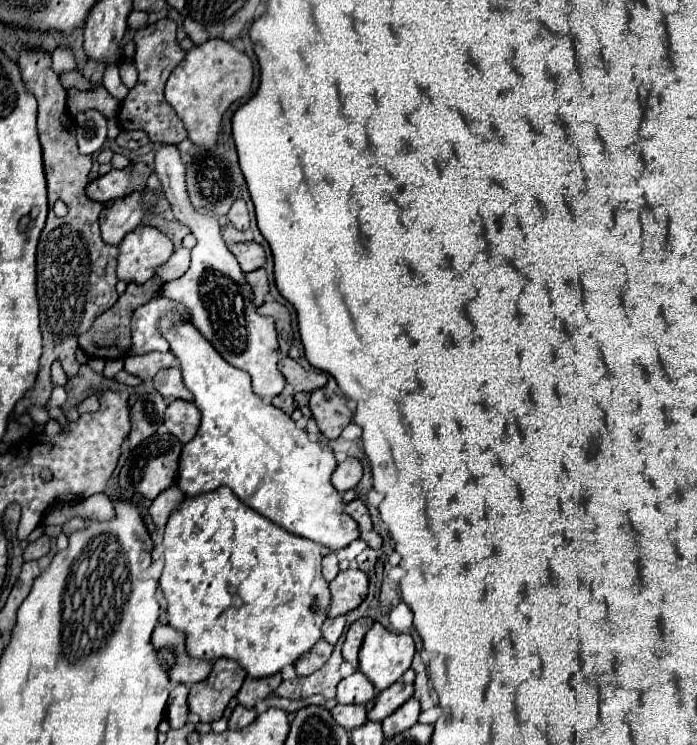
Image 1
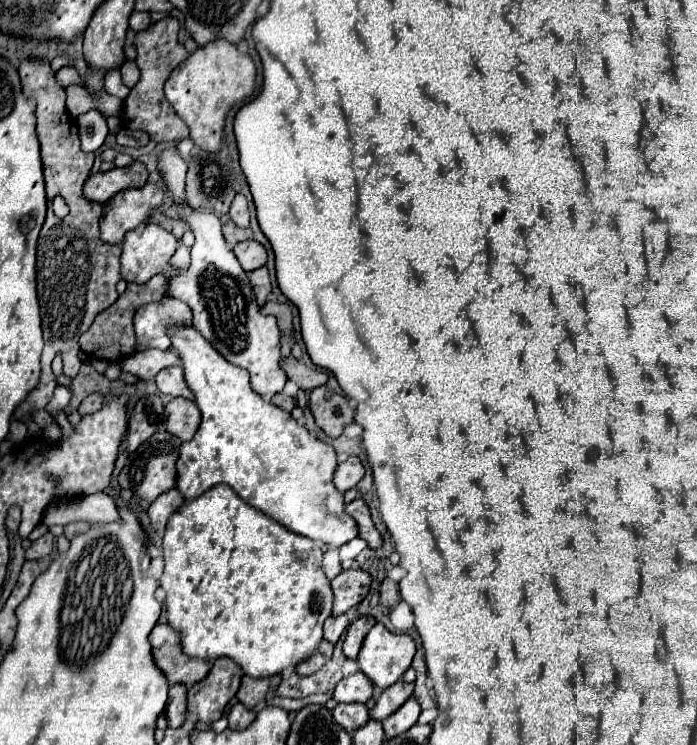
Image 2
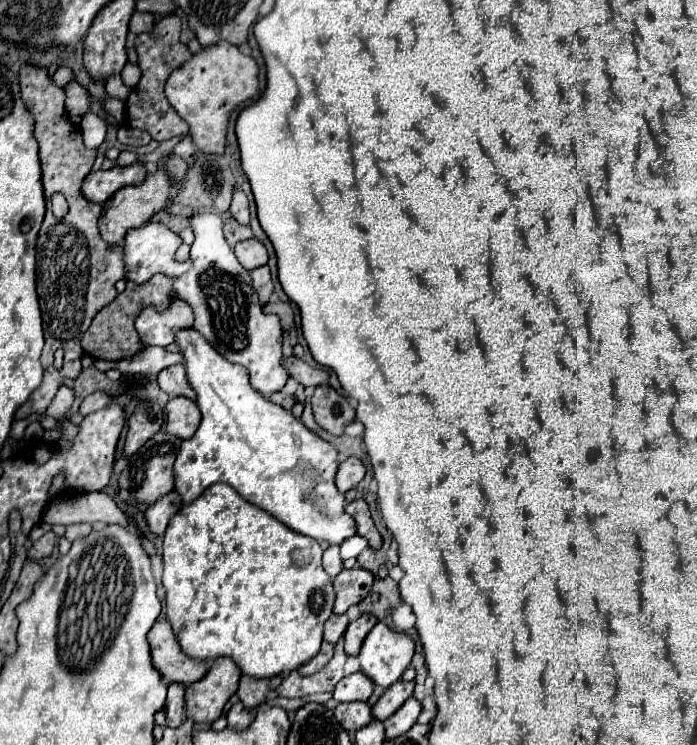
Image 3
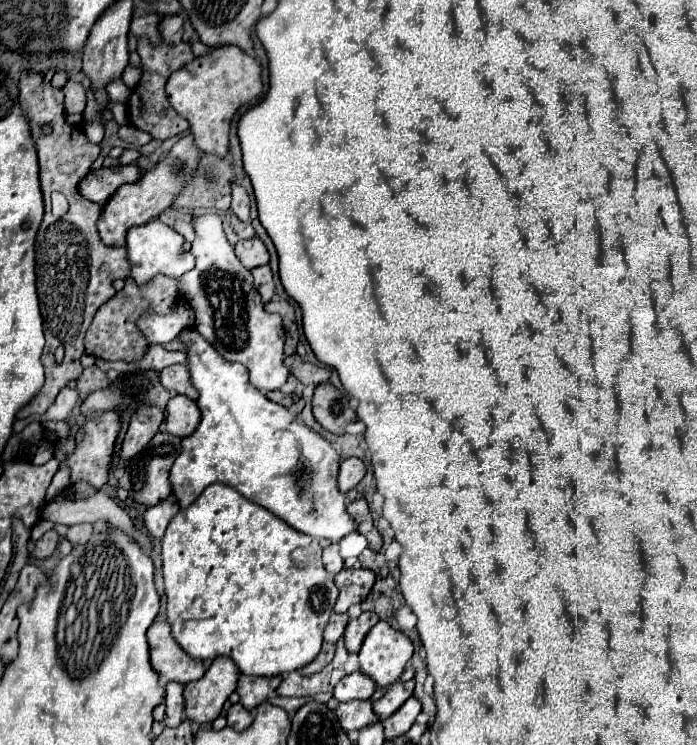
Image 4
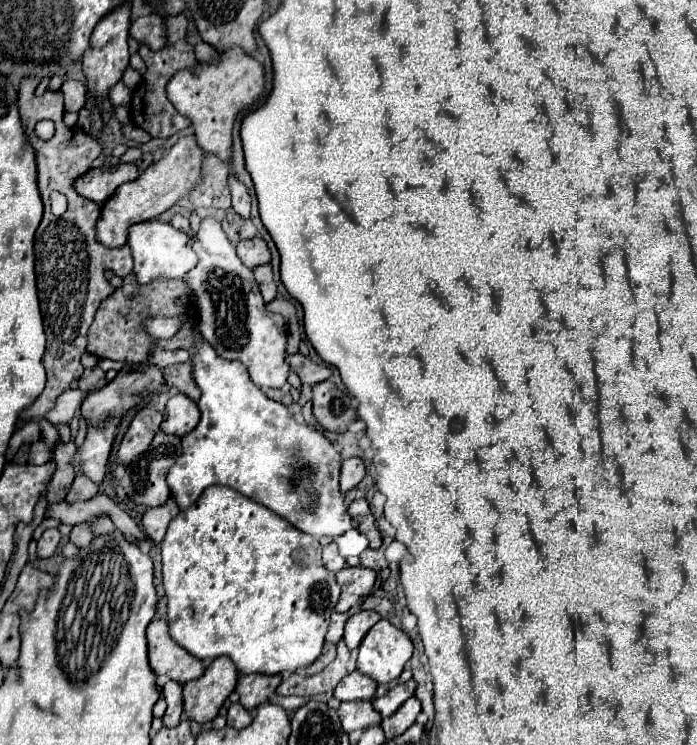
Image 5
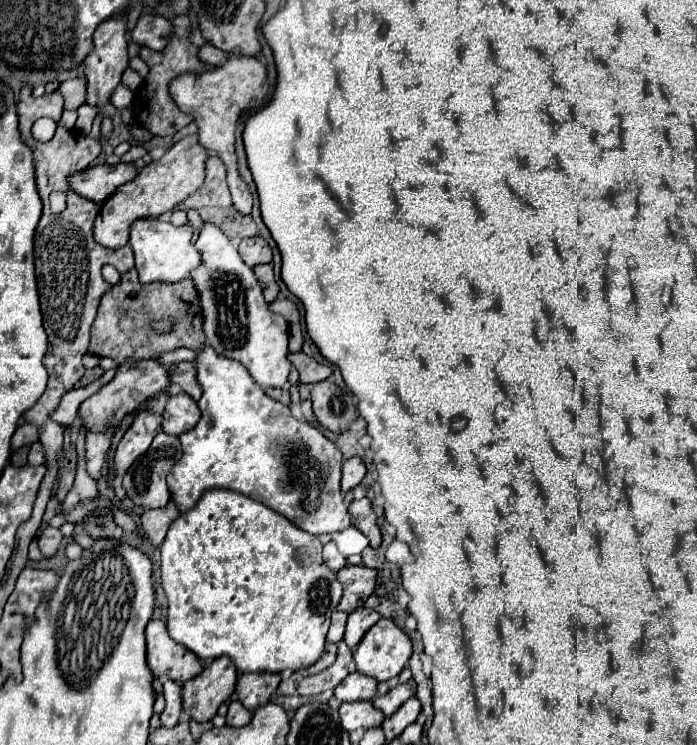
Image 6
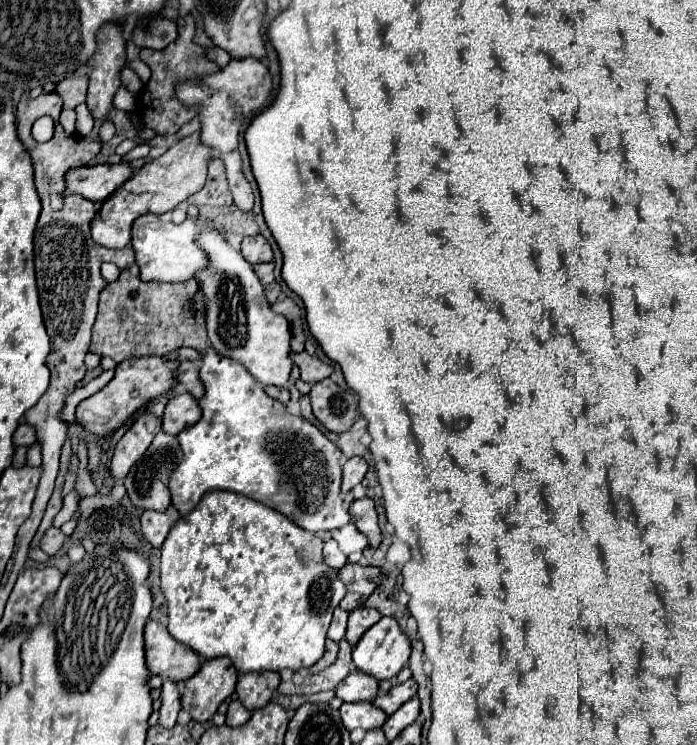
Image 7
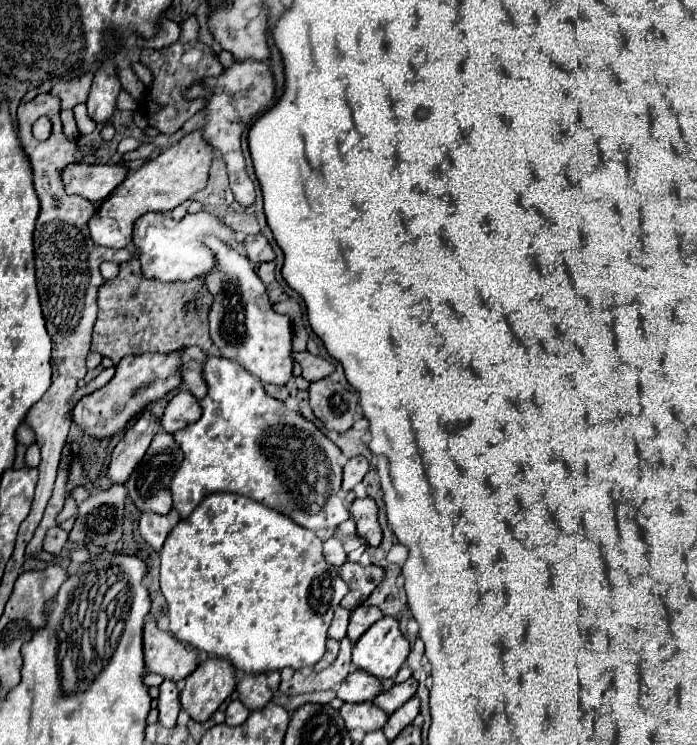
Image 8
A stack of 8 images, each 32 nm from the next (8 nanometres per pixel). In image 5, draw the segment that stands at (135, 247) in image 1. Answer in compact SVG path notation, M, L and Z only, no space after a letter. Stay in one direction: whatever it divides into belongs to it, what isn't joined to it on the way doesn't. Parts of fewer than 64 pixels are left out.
M148 220L134 224L128 232L128 246L134 260L134 276L138 284L148 284L154 278L182 278L186 272L190 272L196 266L196 254L188 246L188 236L170 224L164 224L160 220Z

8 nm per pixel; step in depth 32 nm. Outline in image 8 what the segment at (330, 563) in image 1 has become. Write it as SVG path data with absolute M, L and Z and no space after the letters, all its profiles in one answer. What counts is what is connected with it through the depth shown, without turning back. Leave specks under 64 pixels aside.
M330 538L324 542L324 558L332 566L342 566L346 562L346 552L342 550L342 544L336 538Z

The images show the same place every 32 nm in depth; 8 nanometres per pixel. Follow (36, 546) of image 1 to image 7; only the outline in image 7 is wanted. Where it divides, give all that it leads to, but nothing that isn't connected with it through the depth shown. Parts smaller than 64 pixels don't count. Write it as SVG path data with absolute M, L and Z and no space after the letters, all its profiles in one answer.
M48 528L48 530L44 532L42 540L40 540L40 550L46 552L48 556L54 556L54 554L60 550L64 538L66 538L66 536L62 534L60 528Z

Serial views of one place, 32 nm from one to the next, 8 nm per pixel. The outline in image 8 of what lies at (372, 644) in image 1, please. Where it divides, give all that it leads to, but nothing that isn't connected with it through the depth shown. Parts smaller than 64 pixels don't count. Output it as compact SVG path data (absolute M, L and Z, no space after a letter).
M384 616L382 620L372 624L354 644L352 662L360 670L384 680L398 674L408 654L410 644L400 632L398 620Z

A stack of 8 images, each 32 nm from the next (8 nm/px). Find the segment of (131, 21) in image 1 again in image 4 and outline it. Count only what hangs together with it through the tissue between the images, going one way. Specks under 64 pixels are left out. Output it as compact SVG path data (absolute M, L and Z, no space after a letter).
M150 12L150 14L144 14L144 16L134 16L132 22L130 22L130 32L140 38L140 36L148 36L152 40L160 40L158 38L158 14Z

